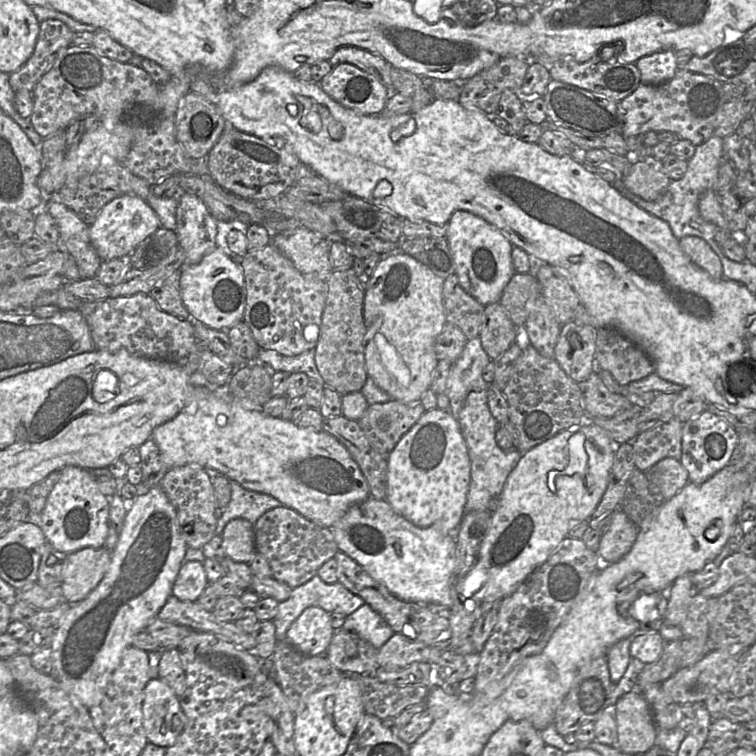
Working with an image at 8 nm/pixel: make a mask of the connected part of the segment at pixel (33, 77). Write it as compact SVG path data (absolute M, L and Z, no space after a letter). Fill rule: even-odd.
M48 19L41 22L33 54L21 68L9 74L11 88L15 92L32 92L57 56L71 45L73 33L61 20Z

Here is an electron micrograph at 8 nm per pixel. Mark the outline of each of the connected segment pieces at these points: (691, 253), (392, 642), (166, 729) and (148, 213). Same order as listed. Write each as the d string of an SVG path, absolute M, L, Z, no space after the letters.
M684 236L679 245L691 261L707 271L714 279L723 278L723 269L719 257L705 240L697 236Z
M394 633L393 636L378 649L379 668L396 670L414 662L429 662L422 654L426 644L415 642L403 635Z
M160 677L151 678L142 704L142 724L148 741L168 748L176 742L185 723L179 696Z
M125 194L109 201L89 226L89 238L102 261L127 259L127 257L161 227L155 211L146 200Z

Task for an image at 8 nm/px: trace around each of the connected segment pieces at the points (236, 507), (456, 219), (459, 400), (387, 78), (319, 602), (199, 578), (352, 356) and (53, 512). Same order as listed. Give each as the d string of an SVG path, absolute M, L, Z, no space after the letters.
M229 479L229 482L231 499L218 519L216 528L216 534L220 536L232 519L246 519L254 525L265 512L282 506L282 503L271 495L248 490L233 479Z
M456 210L447 222L446 240L461 287L486 306L499 302L503 289L516 273L511 259L513 244L494 225L466 210Z
M479 337L468 340L461 355L451 366L445 390L450 401L450 412L459 424L470 459L466 512L488 510L489 500L500 496L508 475L521 458L518 450L502 450L495 441L495 432L499 423L489 410L488 384L482 377L482 372L490 361Z
M342 46L333 53L328 61L332 67L339 63L352 64L382 83L388 90L389 96L396 92L390 75L392 66L376 54L354 46Z
M317 574L293 588L287 600L279 602L277 615L273 619L276 638L278 641L285 640L289 628L307 607L320 607L328 613L340 612L348 616L364 604L362 597L348 590L340 581L329 584Z
M186 561L173 584L172 594L183 601L197 601L208 584L203 562Z
M352 267L345 270L333 270L327 280L327 287L320 337L315 347L315 364L324 380L324 387L344 395L360 391L368 377L364 354L366 333L363 317L364 291L359 287Z
M66 466L47 497L41 513L41 529L56 550L66 554L85 547L104 547L109 529L109 498L98 486L97 478L89 470Z

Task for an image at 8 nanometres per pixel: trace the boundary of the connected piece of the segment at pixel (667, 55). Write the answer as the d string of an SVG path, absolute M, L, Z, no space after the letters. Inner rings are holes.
M660 51L643 56L635 65L643 84L661 84L673 78L677 71L673 51Z

